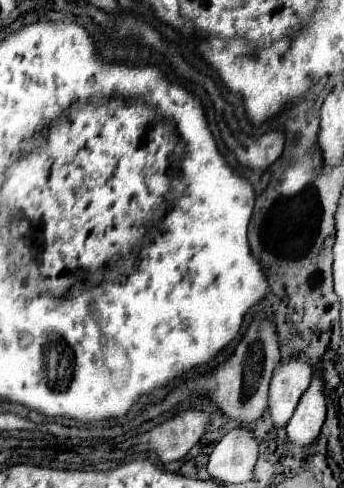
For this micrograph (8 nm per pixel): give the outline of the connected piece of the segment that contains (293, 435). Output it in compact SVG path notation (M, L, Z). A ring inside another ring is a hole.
M314 372L308 392L304 392L304 396L300 398L300 404L296 406L296 412L292 414L292 420L288 420L286 424L288 440L298 446L312 444L320 434L324 416L326 416L324 374Z

